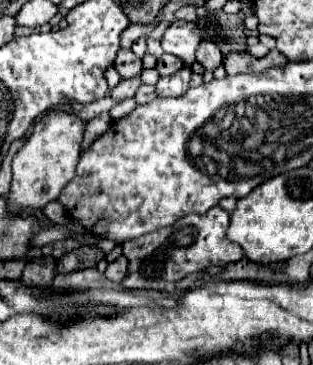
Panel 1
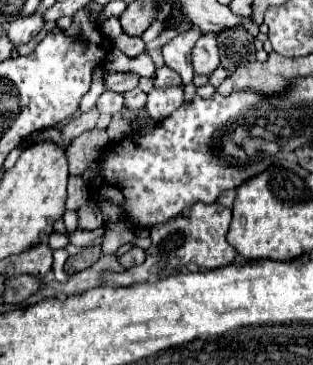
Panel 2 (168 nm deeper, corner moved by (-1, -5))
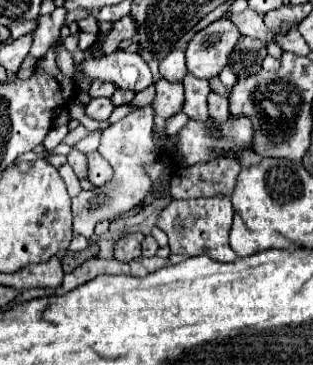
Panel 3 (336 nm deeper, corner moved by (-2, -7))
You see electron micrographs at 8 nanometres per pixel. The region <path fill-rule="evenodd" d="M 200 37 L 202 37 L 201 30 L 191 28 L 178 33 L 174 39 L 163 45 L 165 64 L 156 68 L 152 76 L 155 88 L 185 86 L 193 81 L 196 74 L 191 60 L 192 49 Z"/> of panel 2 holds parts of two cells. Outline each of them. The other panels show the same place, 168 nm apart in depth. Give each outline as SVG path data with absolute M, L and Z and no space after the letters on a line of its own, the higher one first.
M187 29L178 33L169 43L163 45L162 54L165 64L181 76L182 86L189 85L196 75L192 64L192 49L198 39L202 37L201 30Z
M163 64L163 67L156 68L152 78L155 88L182 85L181 76L178 76L177 72L169 68L167 64Z

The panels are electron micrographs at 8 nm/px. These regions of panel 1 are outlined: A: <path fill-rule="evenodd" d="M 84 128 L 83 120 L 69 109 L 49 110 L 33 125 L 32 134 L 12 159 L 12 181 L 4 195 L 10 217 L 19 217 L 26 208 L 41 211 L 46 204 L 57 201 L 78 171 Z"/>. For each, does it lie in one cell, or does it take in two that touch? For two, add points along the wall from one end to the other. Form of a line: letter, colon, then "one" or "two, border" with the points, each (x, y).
A: one

